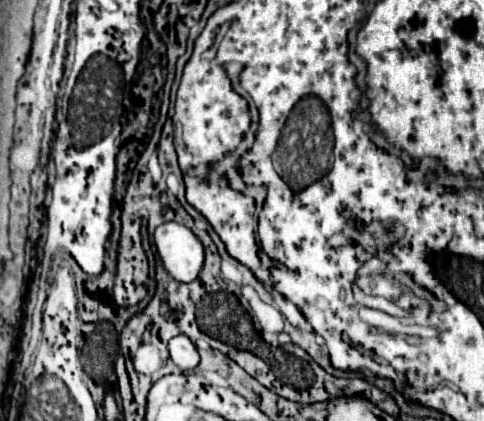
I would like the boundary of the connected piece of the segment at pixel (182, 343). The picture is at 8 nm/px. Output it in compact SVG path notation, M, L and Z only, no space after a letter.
M178 335L178 337L174 337L170 341L170 357L184 371L190 371L190 369L198 367L198 363L200 363L198 351L196 351L194 343L186 335Z

